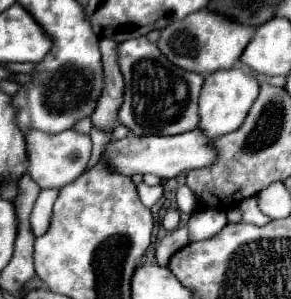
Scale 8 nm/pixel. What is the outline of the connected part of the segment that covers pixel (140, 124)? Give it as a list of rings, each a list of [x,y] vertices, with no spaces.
[[[147,37],[119,43],[119,69],[125,77],[125,103],[119,111],[119,123],[129,127],[133,135],[177,135],[197,127],[197,99],[205,81],[203,75],[173,65]]]

